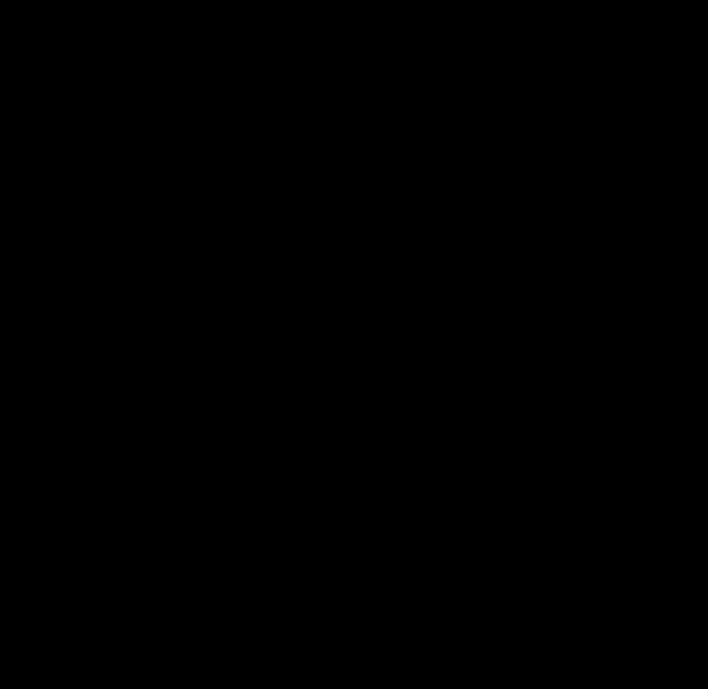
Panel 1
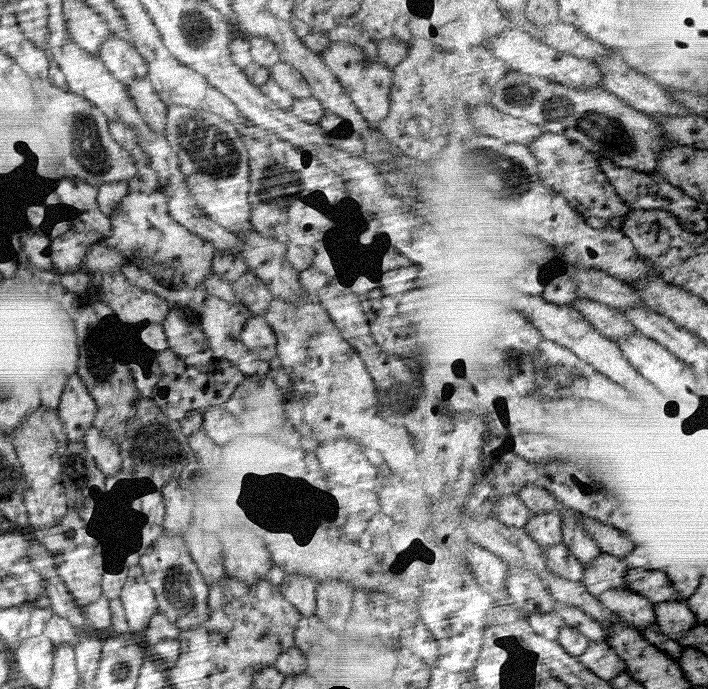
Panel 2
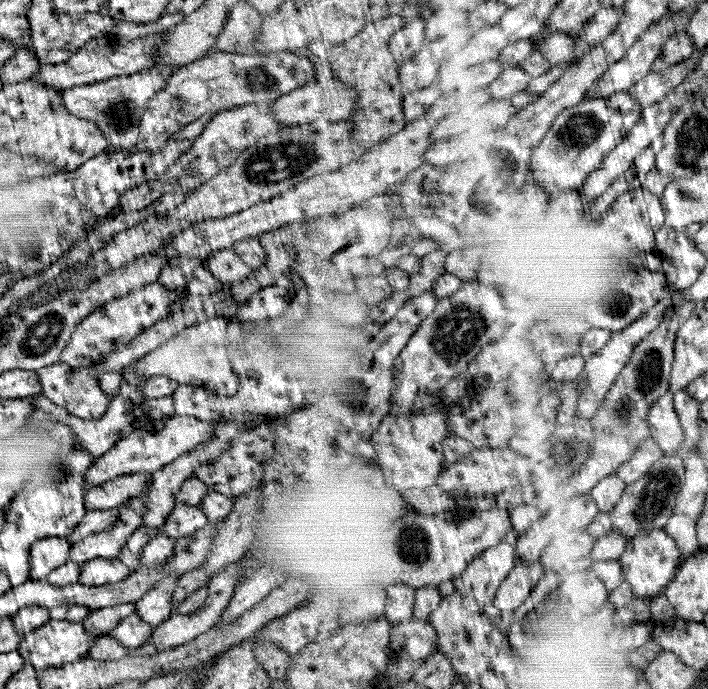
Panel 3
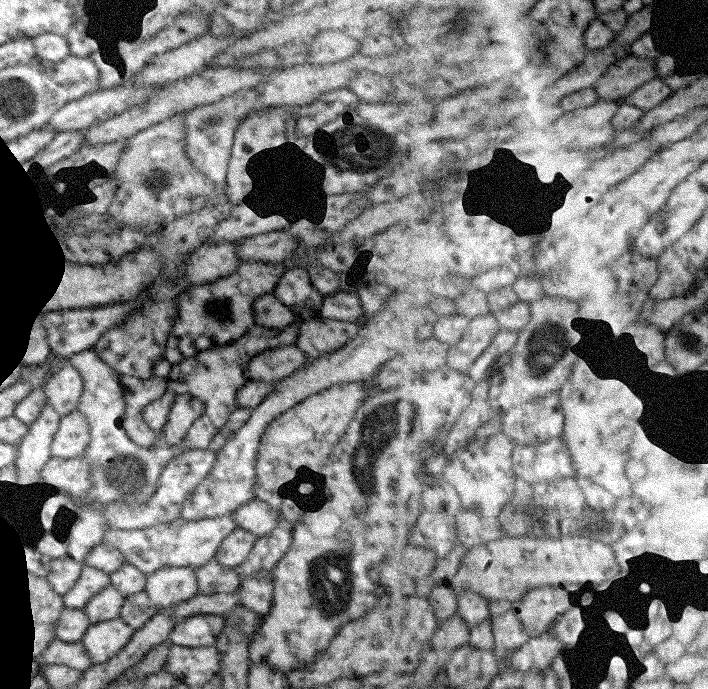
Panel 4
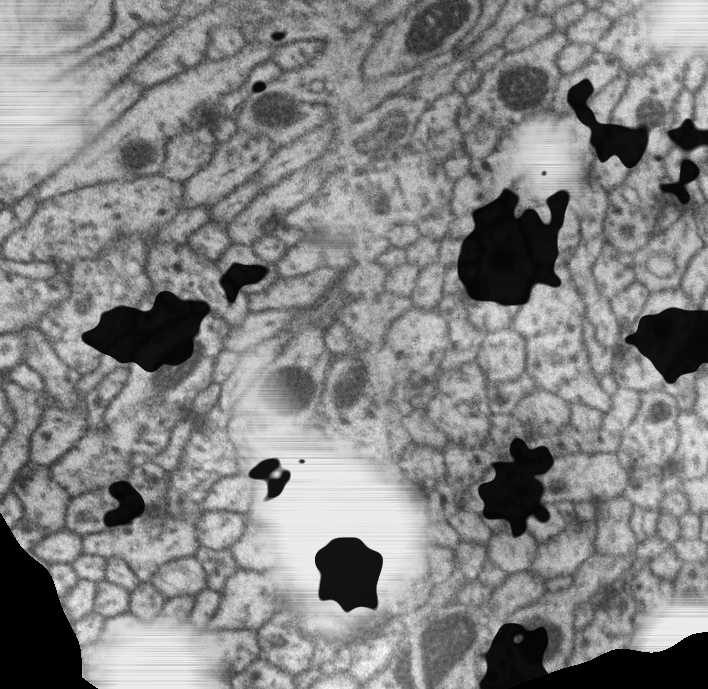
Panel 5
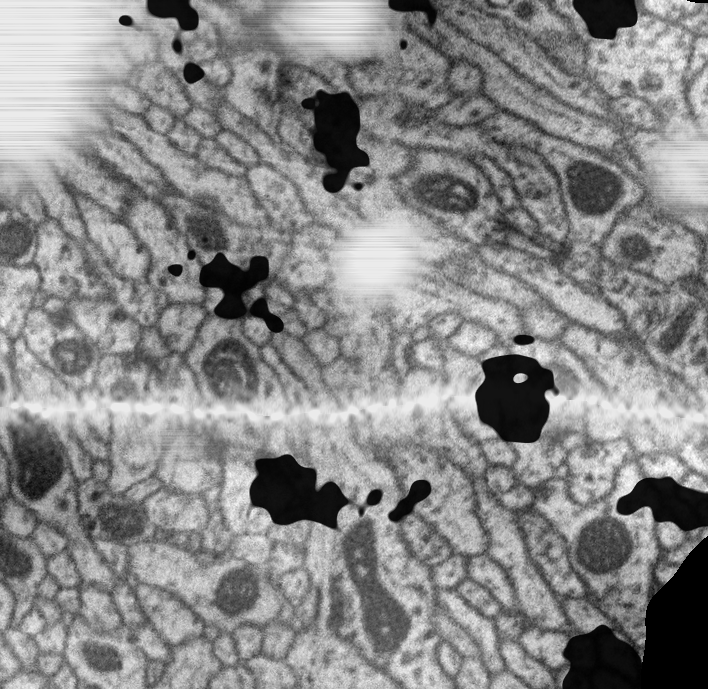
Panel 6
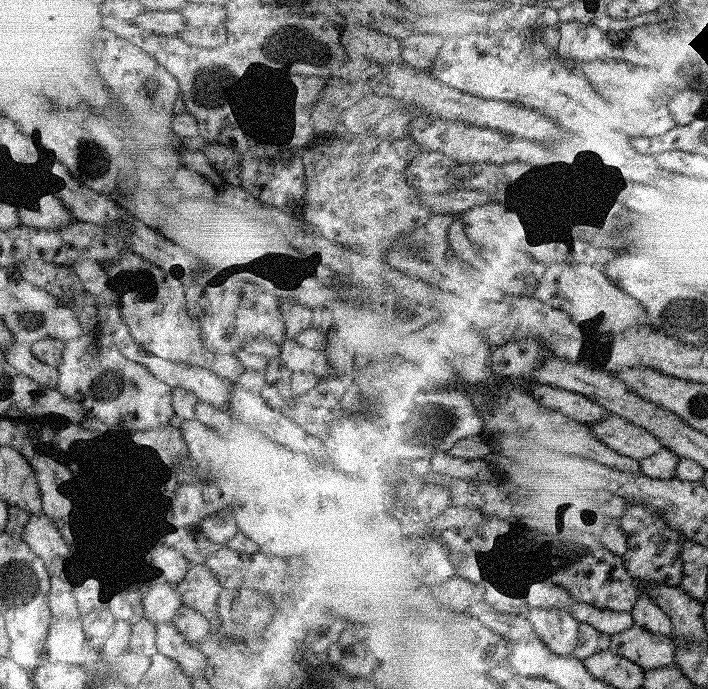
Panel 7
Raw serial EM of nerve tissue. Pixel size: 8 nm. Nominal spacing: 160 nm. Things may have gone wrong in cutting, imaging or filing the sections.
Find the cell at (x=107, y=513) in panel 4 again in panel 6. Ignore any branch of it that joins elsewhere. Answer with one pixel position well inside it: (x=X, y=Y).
(x=549, y=551)

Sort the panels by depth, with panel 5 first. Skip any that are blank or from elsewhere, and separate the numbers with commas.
5, 4, 6, 3, 2, 7

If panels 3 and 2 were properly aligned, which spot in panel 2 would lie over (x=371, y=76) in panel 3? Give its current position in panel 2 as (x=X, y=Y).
(x=415, y=79)

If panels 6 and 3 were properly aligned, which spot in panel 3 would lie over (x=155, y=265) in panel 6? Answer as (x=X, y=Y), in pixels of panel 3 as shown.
(x=536, y=209)

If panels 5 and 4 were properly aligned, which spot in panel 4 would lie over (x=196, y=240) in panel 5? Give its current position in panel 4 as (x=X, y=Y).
(x=249, y=259)

